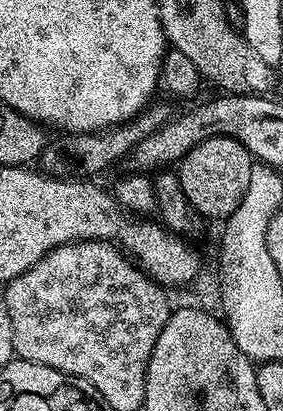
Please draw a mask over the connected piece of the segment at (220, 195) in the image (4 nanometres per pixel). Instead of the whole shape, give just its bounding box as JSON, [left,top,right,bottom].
[178,135,253,221]

